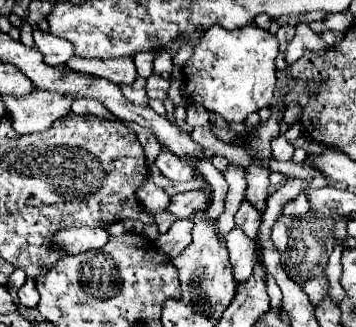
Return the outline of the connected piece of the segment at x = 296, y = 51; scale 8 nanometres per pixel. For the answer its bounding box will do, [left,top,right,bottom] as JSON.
[287,25,327,63]

